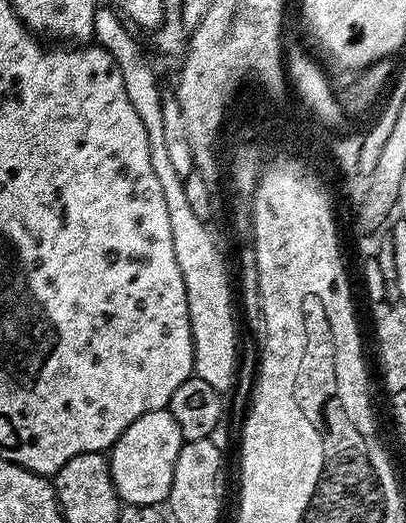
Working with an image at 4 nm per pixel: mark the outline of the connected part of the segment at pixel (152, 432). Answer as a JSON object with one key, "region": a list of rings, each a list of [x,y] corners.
{"region":[[[169,410],[153,411],[144,413],[144,417],[136,417],[136,421],[132,421],[132,425],[128,425],[128,429],[124,429],[124,433],[120,433],[120,437],[108,452],[112,481],[119,500],[123,504],[131,503],[132,505],[165,504],[170,498],[172,473],[176,469],[176,457],[180,453],[183,442],[180,425],[176,425]]]}

